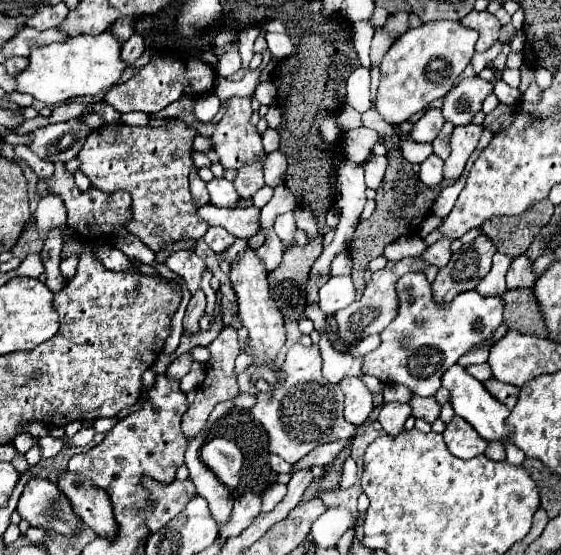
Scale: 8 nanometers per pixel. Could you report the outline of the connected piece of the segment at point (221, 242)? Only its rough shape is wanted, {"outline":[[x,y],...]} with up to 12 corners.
{"outline":[[210,227],[204,241],[221,256],[236,241],[224,227]]}

